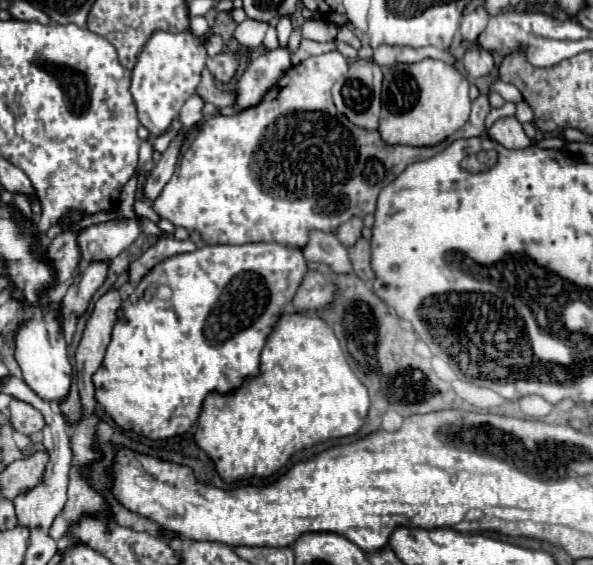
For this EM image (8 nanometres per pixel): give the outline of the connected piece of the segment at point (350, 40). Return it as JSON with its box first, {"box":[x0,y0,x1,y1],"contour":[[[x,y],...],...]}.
{"box":[337,26,361,50],"contour":[[[341,26],[341,28],[339,28],[339,32],[337,32],[337,40],[339,40],[339,42],[345,42],[345,44],[351,44],[355,50],[359,50],[359,48],[361,48],[359,38],[357,38],[349,28],[345,28],[345,26]]]}

